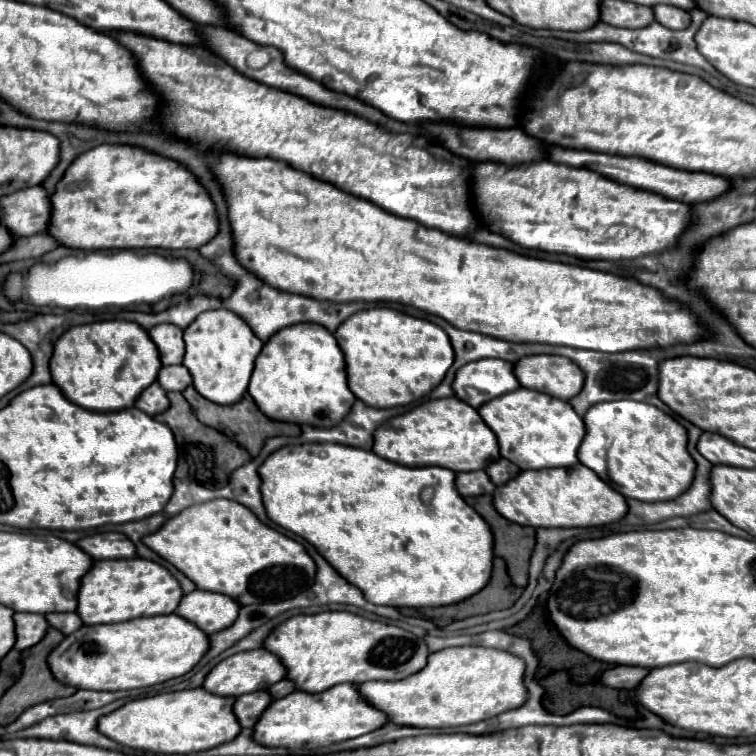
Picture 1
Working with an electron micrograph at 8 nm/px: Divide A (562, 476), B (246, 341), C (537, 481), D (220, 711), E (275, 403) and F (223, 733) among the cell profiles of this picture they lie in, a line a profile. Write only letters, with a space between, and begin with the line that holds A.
A C
B
D F
E

